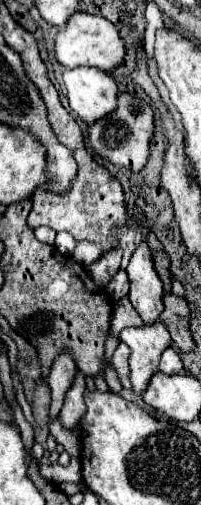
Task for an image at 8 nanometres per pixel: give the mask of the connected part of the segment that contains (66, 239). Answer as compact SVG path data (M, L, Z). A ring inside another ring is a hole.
M66 231L56 233L56 249L58 249L60 253L64 253L64 255L72 255L74 245L76 245L76 241L74 241L74 237L72 237L70 233L66 233Z

